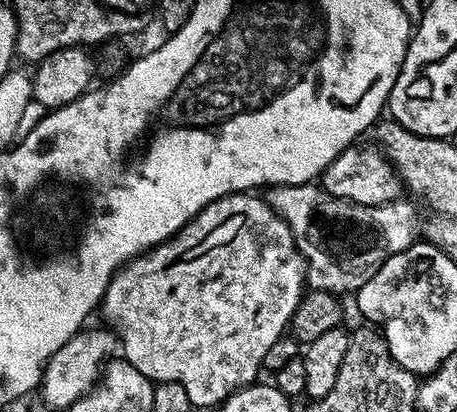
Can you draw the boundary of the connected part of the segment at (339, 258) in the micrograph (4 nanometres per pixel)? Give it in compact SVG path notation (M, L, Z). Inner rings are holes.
M311 182L309 184L279 184L271 187L269 191L265 193L264 199L266 203L269 204L271 210L289 226L292 232L292 238L298 247L298 252L306 262L306 283L313 290L324 290L325 292L332 292L335 294L343 294L342 292L356 294L368 281L370 281L372 274L376 274L380 270L380 266L384 266L384 262L388 262L388 258L409 253L420 236L420 216L418 220L417 214L414 213L413 206L405 204L405 199L402 198L395 200L393 204L364 206L363 204L352 202L351 200L336 198L332 194L328 194L324 191L317 183Z

